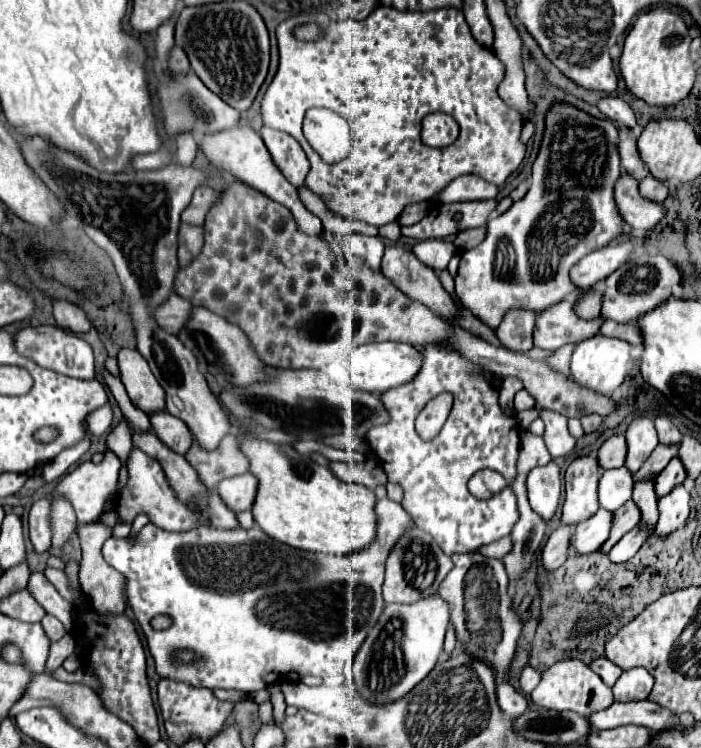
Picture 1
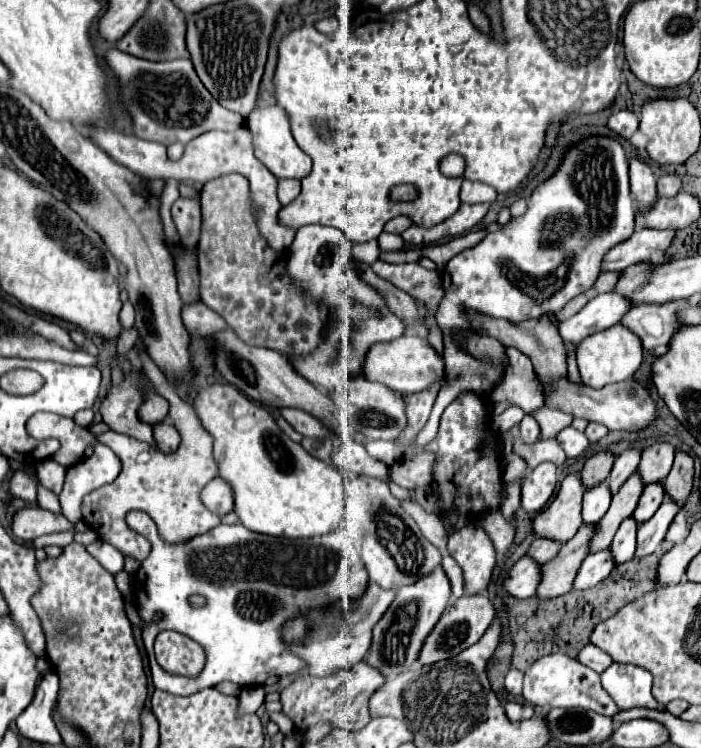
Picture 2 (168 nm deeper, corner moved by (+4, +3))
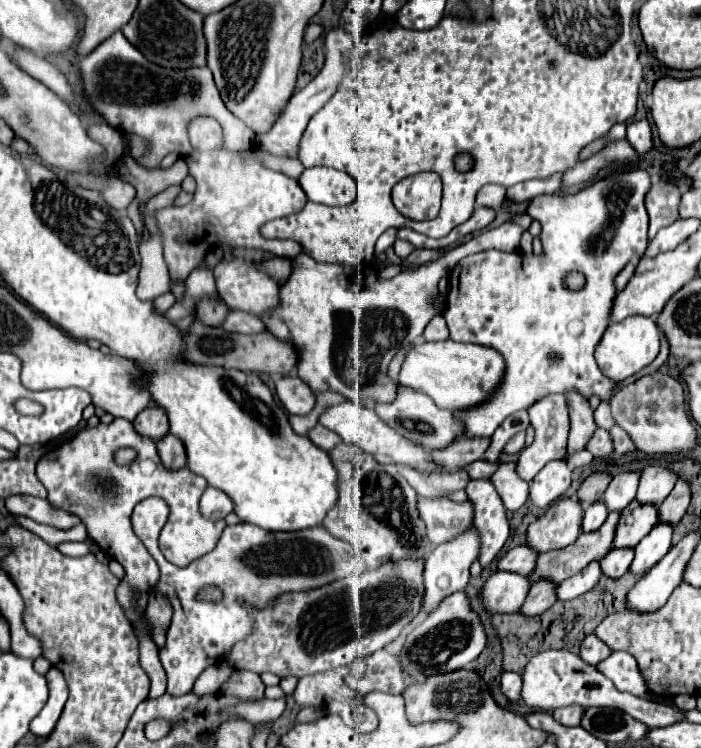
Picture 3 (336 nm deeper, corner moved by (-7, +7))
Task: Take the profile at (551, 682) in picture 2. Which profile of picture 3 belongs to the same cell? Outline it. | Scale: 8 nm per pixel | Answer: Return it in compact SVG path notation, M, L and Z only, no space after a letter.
M566 649L544 651L544 653L532 657L528 667L522 673L522 679L524 679L524 687L522 687L520 703L530 707L530 709L536 709L536 711L552 711L552 709L566 707L566 705L616 707L616 709L632 715L640 723L648 725L650 729L682 721L680 715L676 715L676 711L672 711L668 705L618 691L594 665L582 661L580 655L574 655Z

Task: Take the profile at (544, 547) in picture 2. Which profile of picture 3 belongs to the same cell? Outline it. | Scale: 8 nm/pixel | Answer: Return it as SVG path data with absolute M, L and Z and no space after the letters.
M530 545L514 547L498 561L498 569L514 571L514 573L520 573L520 575L530 575L534 571L534 567L536 567L538 555L540 553Z

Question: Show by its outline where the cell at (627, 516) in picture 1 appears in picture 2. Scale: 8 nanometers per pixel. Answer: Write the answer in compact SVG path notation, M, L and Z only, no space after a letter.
M595 525L579 527L577 535L567 541L549 563L541 565L541 583L537 587L539 599L555 599L557 595L571 591L577 569L589 555L589 537L593 537L593 533Z

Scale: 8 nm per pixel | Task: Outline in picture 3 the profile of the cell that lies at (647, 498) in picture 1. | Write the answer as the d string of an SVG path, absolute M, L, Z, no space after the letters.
M620 547L620 549L612 549L602 561L602 573L616 579L620 575L624 575L630 569L630 563L634 559L634 549L632 547Z

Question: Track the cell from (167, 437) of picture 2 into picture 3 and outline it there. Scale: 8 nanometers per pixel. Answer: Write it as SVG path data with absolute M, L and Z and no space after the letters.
M168 433L158 441L158 451L160 451L160 459L168 469L180 469L186 465L186 447L184 443Z

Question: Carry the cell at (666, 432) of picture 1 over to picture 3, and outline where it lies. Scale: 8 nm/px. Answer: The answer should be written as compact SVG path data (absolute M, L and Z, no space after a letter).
M646 467L640 477L636 499L640 503L662 503L674 489L678 475L668 467Z

